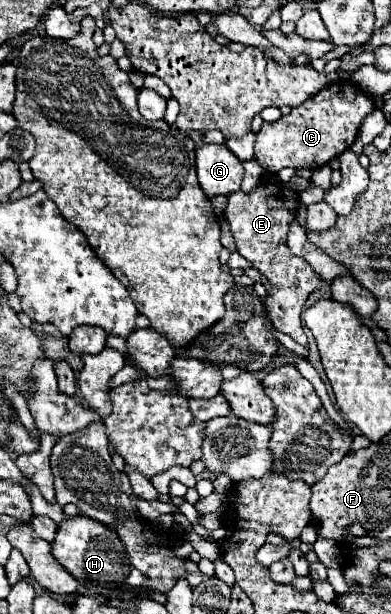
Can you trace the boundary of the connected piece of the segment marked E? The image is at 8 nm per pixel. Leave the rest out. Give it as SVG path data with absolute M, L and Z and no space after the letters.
M281 181L261 183L251 193L231 193L225 209L225 219L231 225L231 233L235 237L239 255L251 261L271 283L271 293L265 297L265 307L271 323L277 331L289 335L301 345L307 345L307 335L301 327L299 315L307 297L319 287L321 279L313 273L311 265L303 257L293 255L287 247L289 223L295 219L299 207L297 197L299 195Z

